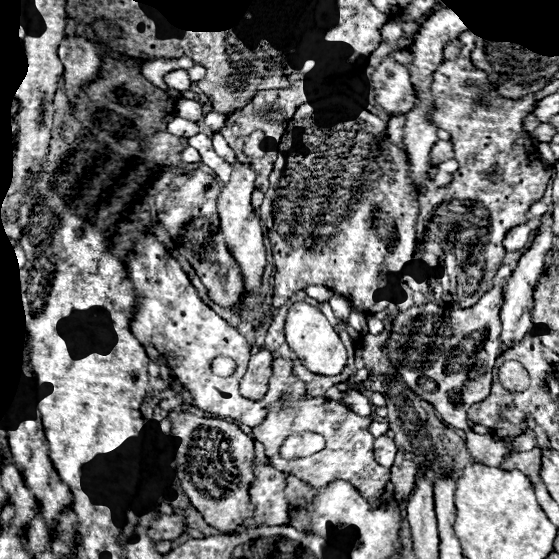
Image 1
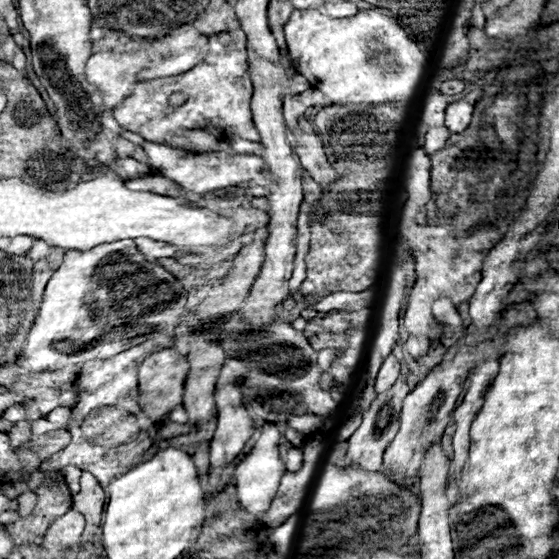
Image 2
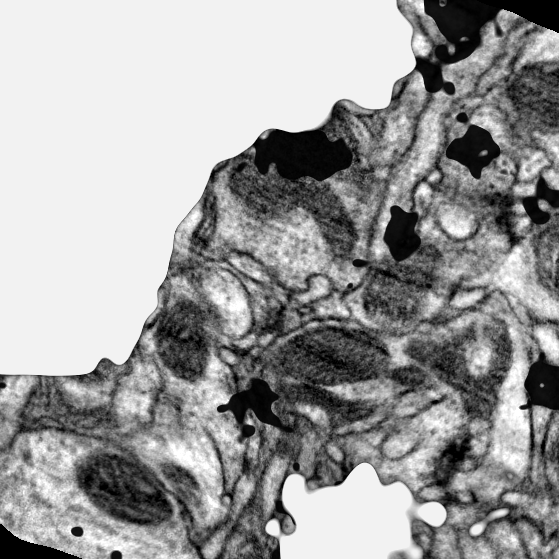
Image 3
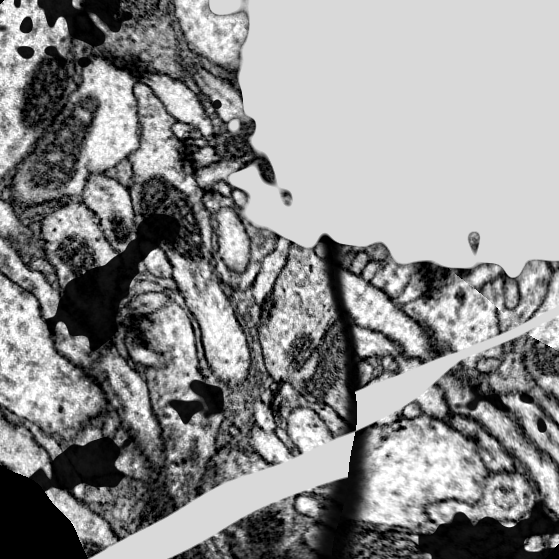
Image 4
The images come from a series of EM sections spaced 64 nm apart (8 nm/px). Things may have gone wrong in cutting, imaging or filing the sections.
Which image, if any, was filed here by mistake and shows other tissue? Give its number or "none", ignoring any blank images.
none

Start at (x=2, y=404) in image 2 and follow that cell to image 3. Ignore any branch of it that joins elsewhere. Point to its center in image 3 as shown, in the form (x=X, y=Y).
(x=533, y=541)

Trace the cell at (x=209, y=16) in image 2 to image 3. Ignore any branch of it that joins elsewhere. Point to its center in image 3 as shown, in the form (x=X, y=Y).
(x=491, y=77)

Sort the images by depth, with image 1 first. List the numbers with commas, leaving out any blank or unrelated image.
1, 3, 4, 2

